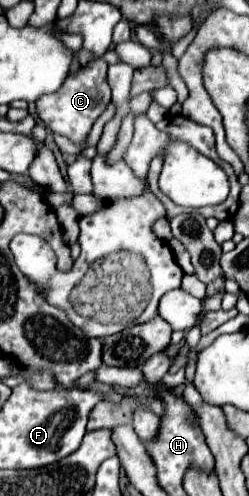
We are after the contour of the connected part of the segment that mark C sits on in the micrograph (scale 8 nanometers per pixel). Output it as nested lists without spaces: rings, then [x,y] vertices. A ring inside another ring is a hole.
[[[96,60],[88,68],[80,68],[74,76],[68,76],[68,82],[64,82],[62,90],[40,98],[36,106],[42,122],[48,128],[52,128],[52,132],[66,136],[74,144],[84,144],[92,130],[92,124],[110,104],[110,86],[106,82],[106,70],[108,70],[108,64],[104,60]]]

